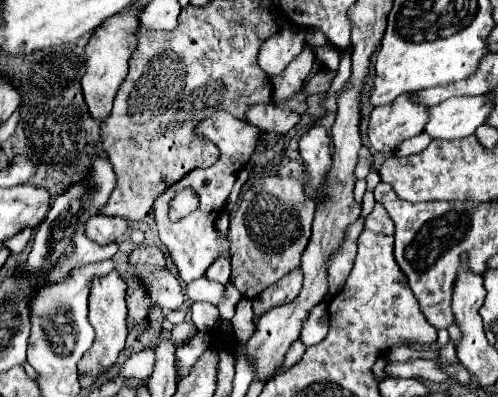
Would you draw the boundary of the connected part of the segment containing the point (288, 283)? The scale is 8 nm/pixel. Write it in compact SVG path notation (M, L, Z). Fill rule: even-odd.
M296 268L294 272L288 272L284 278L280 278L276 284L266 288L258 298L254 298L254 318L262 316L274 306L282 306L292 302L298 292L302 290L302 270Z

